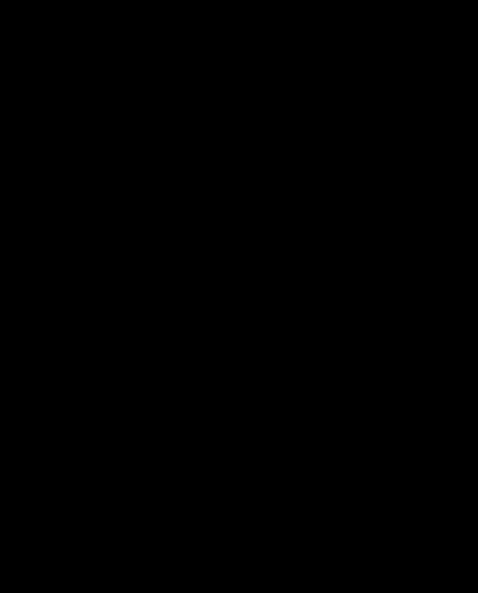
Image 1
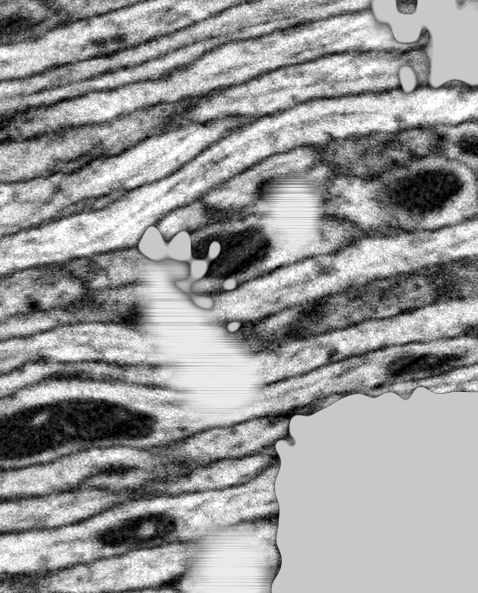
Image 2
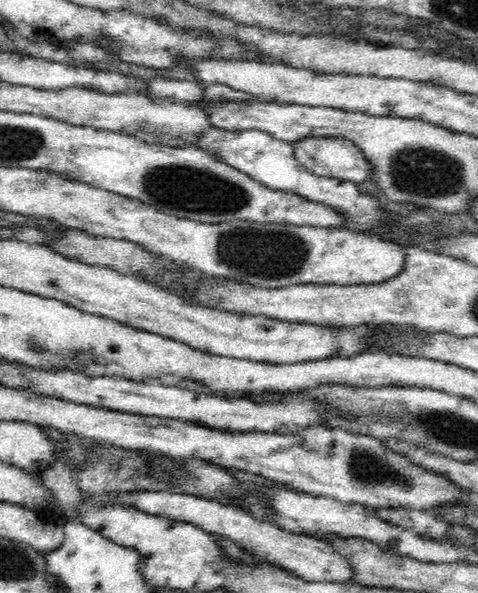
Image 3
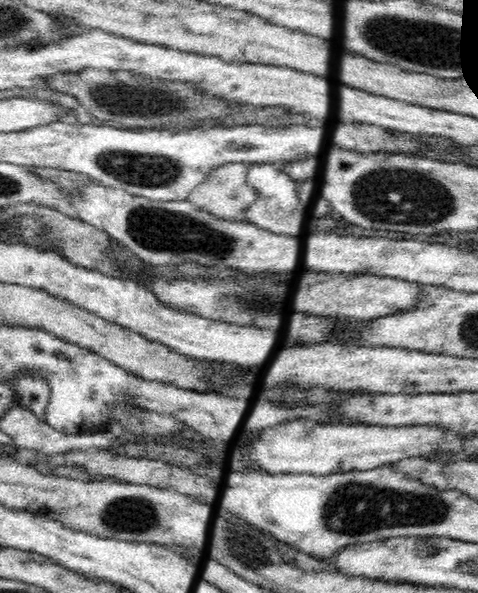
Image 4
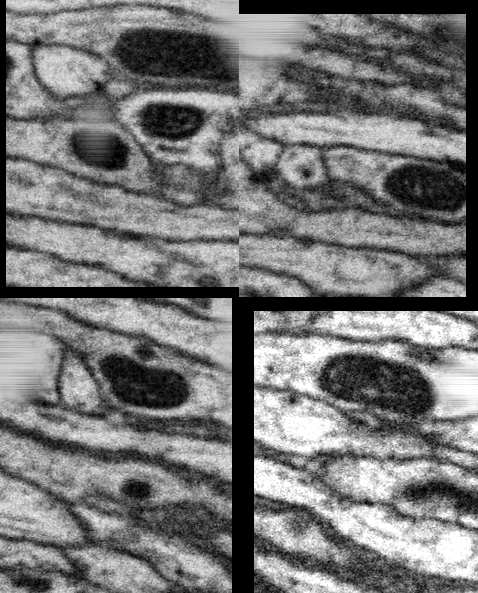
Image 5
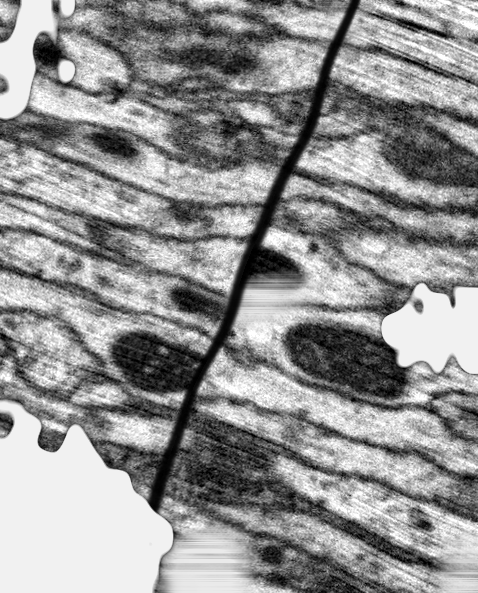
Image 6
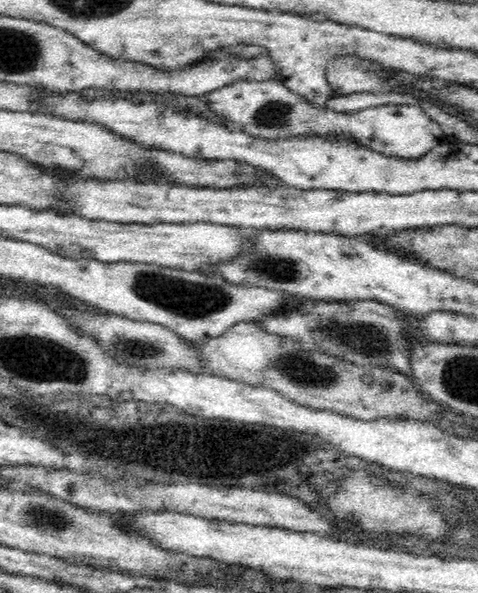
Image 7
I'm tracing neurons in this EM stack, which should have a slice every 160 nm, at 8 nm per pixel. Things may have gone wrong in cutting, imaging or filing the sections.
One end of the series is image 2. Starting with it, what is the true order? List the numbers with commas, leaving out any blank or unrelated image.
2, 3, 4, 5, 6, 7

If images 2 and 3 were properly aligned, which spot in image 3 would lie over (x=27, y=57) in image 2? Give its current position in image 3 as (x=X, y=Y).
(x=464, y=40)

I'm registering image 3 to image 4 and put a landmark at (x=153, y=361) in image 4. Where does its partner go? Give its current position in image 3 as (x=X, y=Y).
(x=168, y=316)

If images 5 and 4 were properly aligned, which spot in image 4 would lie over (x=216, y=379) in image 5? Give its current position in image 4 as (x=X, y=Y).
(x=208, y=412)

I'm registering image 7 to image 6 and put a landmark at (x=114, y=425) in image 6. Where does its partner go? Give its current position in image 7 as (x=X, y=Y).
(x=94, y=412)

